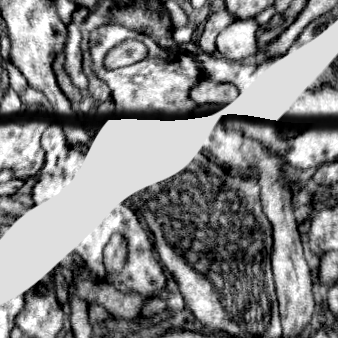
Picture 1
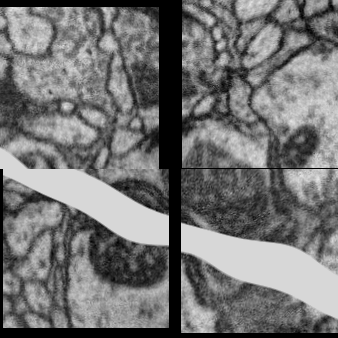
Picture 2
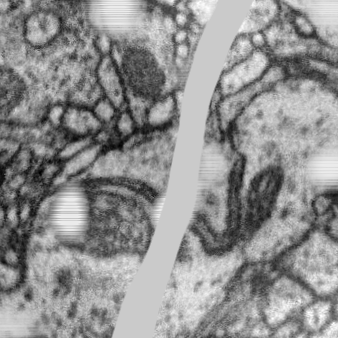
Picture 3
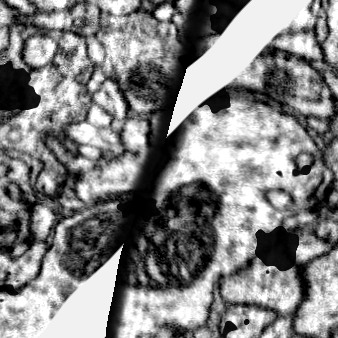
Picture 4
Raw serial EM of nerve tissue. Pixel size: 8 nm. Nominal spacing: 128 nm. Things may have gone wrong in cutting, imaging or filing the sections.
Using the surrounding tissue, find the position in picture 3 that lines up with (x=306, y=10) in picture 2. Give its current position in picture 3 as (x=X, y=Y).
(x=300, y=34)

